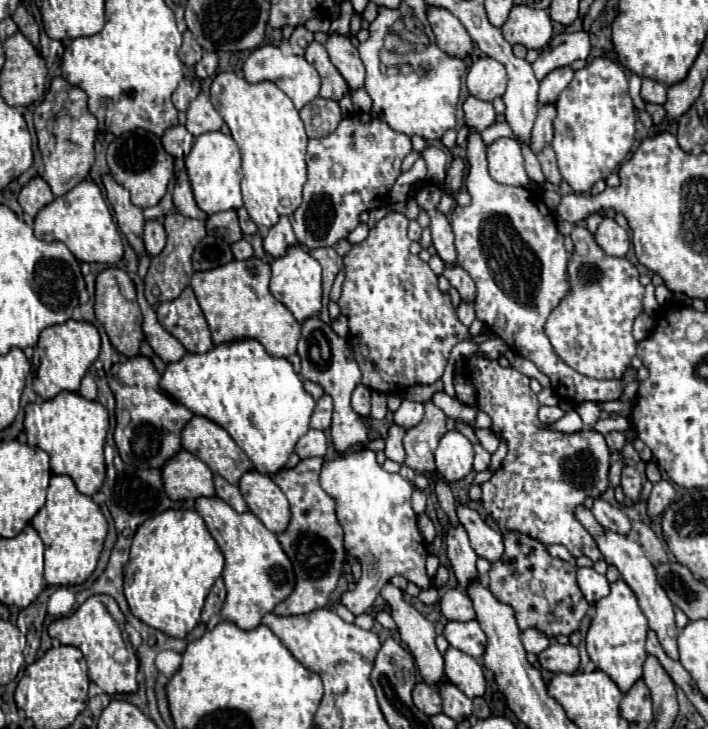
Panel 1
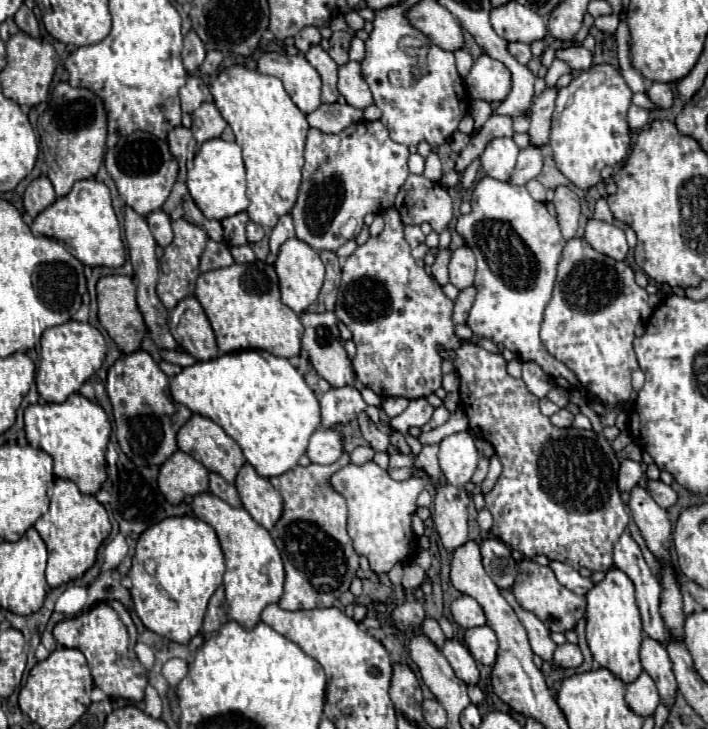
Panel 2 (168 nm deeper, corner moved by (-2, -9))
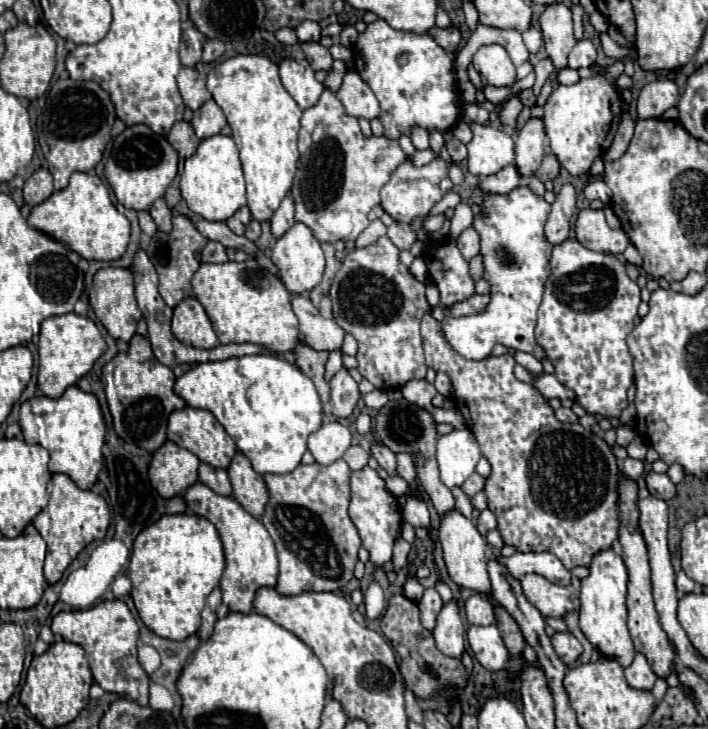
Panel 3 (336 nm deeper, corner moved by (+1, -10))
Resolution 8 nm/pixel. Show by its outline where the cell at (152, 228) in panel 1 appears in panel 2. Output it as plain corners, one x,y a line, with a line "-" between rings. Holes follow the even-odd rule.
155,211
155,213
149,213
147,215
147,223
149,223
149,229
155,237
155,241
165,247
173,241
173,231
171,231
171,219
165,211

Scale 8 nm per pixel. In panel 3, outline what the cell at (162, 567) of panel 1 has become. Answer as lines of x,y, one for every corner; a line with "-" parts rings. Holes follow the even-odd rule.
196,514
162,516
158,522
144,528
134,540
128,566
128,578
132,580
130,596
136,604
138,616
154,634
172,640
186,640
200,628
200,612
206,604
206,596
218,586
222,572
224,572
222,542
212,522

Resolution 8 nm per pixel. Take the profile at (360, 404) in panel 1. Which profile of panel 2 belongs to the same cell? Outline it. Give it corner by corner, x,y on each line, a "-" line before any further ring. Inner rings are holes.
359,413
359,427
361,427
361,435
363,439
375,449
375,451
385,451
387,453
387,447
389,447
389,437
385,437
385,433
381,433
373,421
367,417
367,413

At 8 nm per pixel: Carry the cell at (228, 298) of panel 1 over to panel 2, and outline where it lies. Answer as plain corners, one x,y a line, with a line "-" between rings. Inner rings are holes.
253,261
247,265
233,263
223,269
201,273
197,279
195,297
211,321
221,353
261,349
287,359
299,355
303,325
299,315
283,305
273,265
263,261

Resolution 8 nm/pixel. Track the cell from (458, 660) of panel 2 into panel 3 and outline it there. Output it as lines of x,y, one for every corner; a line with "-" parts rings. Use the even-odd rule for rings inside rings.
454,600
440,610
436,628
432,634
436,640
436,648
440,652
444,652
450,658
462,658
462,654
464,654
464,626
462,626
458,606

